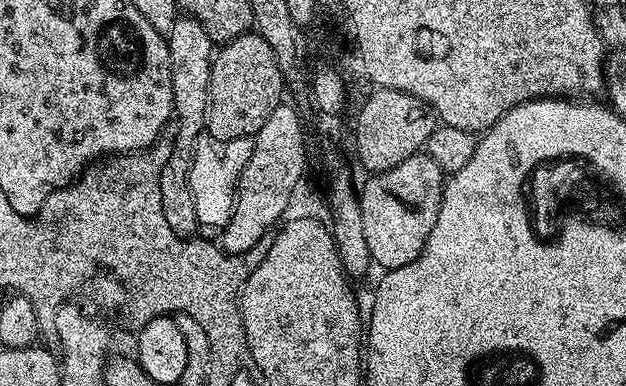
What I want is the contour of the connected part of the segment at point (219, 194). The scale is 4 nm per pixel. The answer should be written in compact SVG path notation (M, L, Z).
M236 137L230 141L198 140L191 153L193 166L189 169L189 193L193 196L193 209L203 224L224 227L231 219L237 202L237 181L243 167L247 167L247 159L251 159L252 150L252 140L247 137Z

